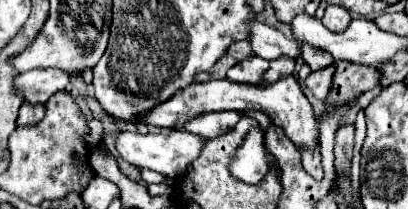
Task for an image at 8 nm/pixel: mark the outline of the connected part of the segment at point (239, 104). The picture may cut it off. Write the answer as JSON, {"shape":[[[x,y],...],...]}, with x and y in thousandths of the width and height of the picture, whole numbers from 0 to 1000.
{"shape":[[[696,364],[676,383],[676,402],[647,402],[647,411],[598,411],[583,392],[559,392],[554,373],[515,383],[495,402],[475,392],[471,411],[436,431],[422,469],[412,469],[412,488],[392,488],[382,526],[363,526],[363,545],[353,545],[353,565],[338,565],[338,584],[373,603],[407,603],[407,612],[446,612],[451,584],[480,565],[485,545],[534,536],[534,526],[637,526],[657,545],[672,593],[686,593],[701,651],[730,708],[775,718],[779,699],[779,574],[770,555],[770,517],[745,459],[721,364]]]}

